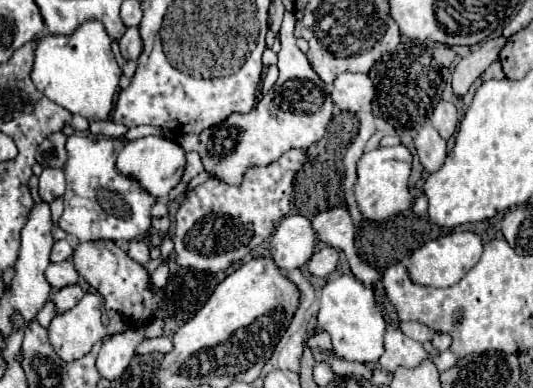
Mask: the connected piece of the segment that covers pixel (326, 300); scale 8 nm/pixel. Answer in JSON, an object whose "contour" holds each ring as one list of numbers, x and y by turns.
{"contour":[[341,274,323,286,319,296,317,326,329,332,333,340,333,354,337,358,375,364,383,354,385,320,383,320,381,308,375,302,375,292,365,284,361,284,355,276]]}

